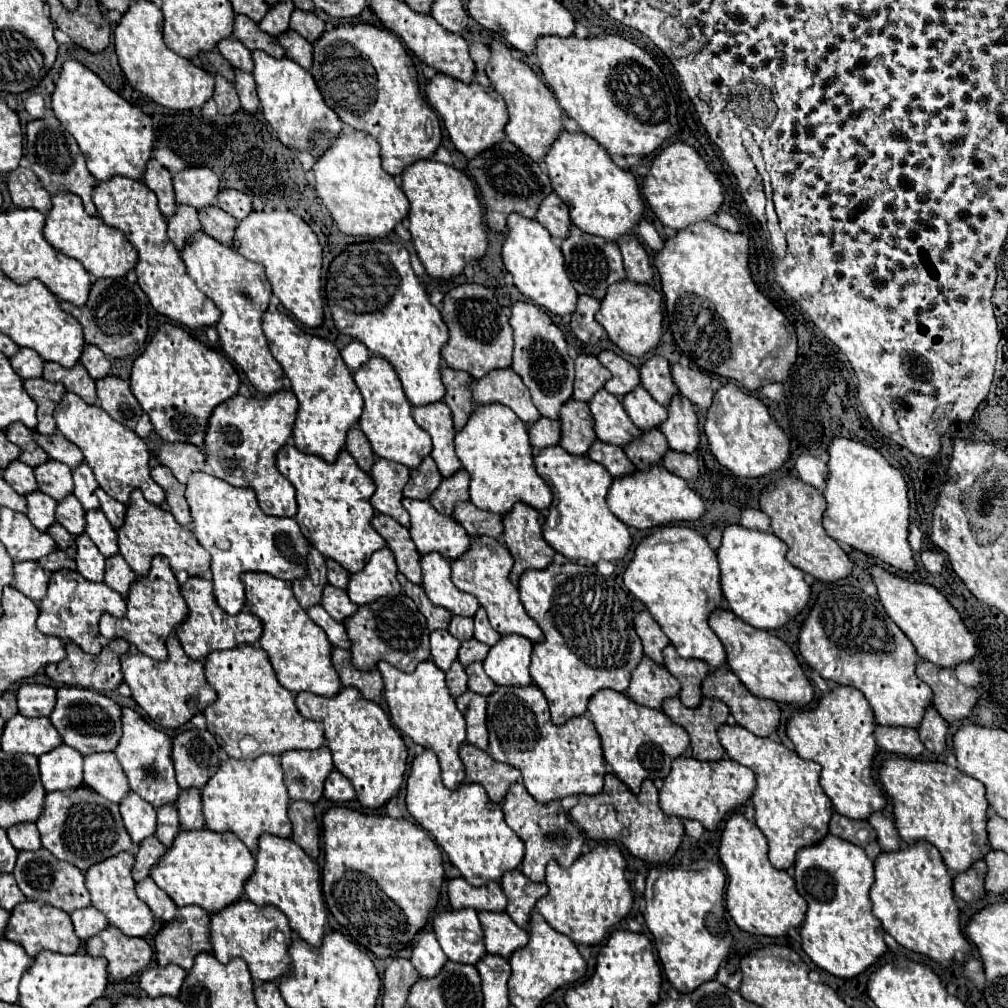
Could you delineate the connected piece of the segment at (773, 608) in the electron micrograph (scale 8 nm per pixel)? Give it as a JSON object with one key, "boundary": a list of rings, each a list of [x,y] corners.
{"boundary":[[[727,525],[723,529],[721,547],[717,549],[717,561],[721,569],[721,591],[729,609],[745,623],[759,629],[779,629],[791,621],[809,601],[809,585],[803,579],[803,571],[785,559],[787,545],[773,533],[747,529],[743,525]]]}

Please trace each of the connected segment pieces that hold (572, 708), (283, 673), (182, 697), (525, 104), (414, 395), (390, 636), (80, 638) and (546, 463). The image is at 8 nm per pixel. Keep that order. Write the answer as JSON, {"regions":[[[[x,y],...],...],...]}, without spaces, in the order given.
{"regions":[[[[551,563],[549,567],[537,571],[537,569],[529,569],[521,575],[519,579],[519,597],[521,597],[521,603],[523,607],[527,609],[527,613],[537,621],[537,625],[541,627],[543,631],[543,641],[537,641],[533,643],[533,651],[531,651],[531,667],[529,667],[529,673],[531,673],[531,679],[533,683],[543,691],[543,695],[547,697],[549,701],[549,709],[551,709],[551,719],[553,723],[561,725],[565,723],[565,719],[571,719],[573,715],[583,715],[587,711],[587,701],[593,693],[597,693],[599,689],[615,689],[615,691],[623,691],[627,689],[629,685],[629,675],[633,671],[633,667],[637,667],[637,663],[641,661],[643,657],[643,649],[641,649],[641,639],[637,637],[635,629],[633,629],[633,617],[635,617],[635,607],[633,607],[633,601],[631,601],[631,593],[629,589],[623,585],[621,577],[619,575],[601,575],[593,565],[579,565],[579,563],[563,563],[563,565],[557,565],[557,563]]],[[[243,573],[241,581],[245,585],[245,611],[261,619],[263,633],[259,645],[269,655],[283,687],[291,693],[311,691],[323,697],[333,697],[341,689],[341,681],[331,665],[331,643],[321,627],[305,615],[305,609],[293,597],[291,585],[265,573]]],[[[171,635],[167,639],[165,647],[167,647],[165,661],[149,659],[143,653],[121,655],[121,671],[123,671],[123,681],[131,687],[131,697],[135,699],[135,703],[157,725],[167,727],[167,729],[177,729],[183,723],[187,723],[195,713],[203,711],[203,707],[213,703],[217,693],[205,679],[203,663],[185,655],[179,639],[175,635]]],[[[491,39],[489,51],[491,57],[485,65],[485,73],[495,91],[505,99],[509,111],[509,121],[505,123],[505,135],[509,141],[521,147],[521,151],[525,151],[533,161],[541,161],[545,151],[549,149],[549,143],[553,143],[553,139],[557,137],[557,131],[563,129],[561,123],[563,111],[555,101],[555,95],[545,87],[545,83],[537,77],[537,73],[527,63],[515,59],[505,43]]],[[[377,239],[377,241],[347,245],[347,249],[339,253],[327,269],[325,293],[327,293],[327,305],[331,309],[335,327],[341,333],[365,343],[373,355],[381,355],[393,365],[393,369],[401,379],[403,393],[407,395],[411,405],[441,401],[441,397],[445,395],[445,387],[439,375],[441,369],[439,351],[443,343],[449,339],[449,331],[441,319],[439,309],[429,303],[425,287],[419,283],[417,275],[411,269],[409,251],[401,243]]],[[[407,595],[381,597],[373,603],[361,605],[351,619],[343,619],[351,641],[351,661],[355,667],[367,671],[377,661],[387,661],[403,673],[413,673],[421,661],[431,659],[429,653],[429,629],[425,617]]],[[[59,569],[51,573],[47,595],[39,601],[39,617],[37,629],[45,635],[55,635],[63,641],[77,643],[85,653],[97,655],[101,651],[99,639],[99,617],[107,611],[111,615],[125,615],[125,599],[121,593],[113,591],[105,583],[93,583],[85,579],[81,573],[71,569]]],[[[559,445],[541,449],[533,457],[533,463],[535,463],[537,473],[543,477],[543,481],[547,481],[551,485],[549,489],[553,493],[553,503],[549,505],[547,517],[545,517],[545,523],[543,523],[543,539],[555,551],[559,551],[561,555],[565,555],[569,561],[587,561],[587,563],[595,565],[601,559],[605,559],[605,561],[623,559],[625,553],[631,547],[631,535],[629,535],[627,525],[621,519],[617,519],[609,511],[609,507],[605,503],[607,489],[609,489],[609,485],[613,481],[613,477],[609,475],[609,471],[605,471],[605,467],[601,467],[601,463],[591,461],[587,455],[571,455],[571,453],[567,453]]]]}

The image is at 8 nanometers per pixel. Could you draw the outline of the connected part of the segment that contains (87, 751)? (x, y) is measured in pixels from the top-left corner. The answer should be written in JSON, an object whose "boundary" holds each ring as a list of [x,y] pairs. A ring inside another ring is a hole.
{"boundary":[[[59,687],[57,689],[57,703],[51,713],[51,723],[61,735],[63,743],[77,749],[81,755],[91,755],[97,751],[113,751],[121,737],[121,709],[119,705],[93,691],[83,687]],[[119,719],[119,725],[117,725]]]}

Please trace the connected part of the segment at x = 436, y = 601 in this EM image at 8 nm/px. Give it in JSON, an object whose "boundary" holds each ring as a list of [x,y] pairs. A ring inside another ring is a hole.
{"boundary":[[[425,553],[421,555],[421,569],[423,569],[421,587],[425,589],[425,595],[433,605],[441,605],[453,615],[465,617],[475,615],[479,603],[473,595],[459,591],[451,583],[451,569],[447,559],[443,559],[437,553]]]}

